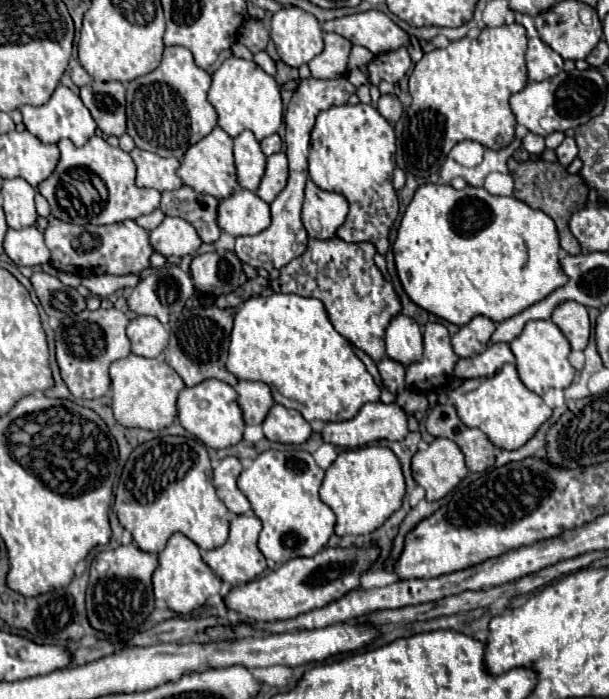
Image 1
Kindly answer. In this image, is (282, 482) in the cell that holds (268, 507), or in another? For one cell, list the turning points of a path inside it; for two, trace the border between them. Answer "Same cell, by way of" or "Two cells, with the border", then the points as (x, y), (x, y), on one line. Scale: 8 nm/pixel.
Same cell, by way of (266, 489)

